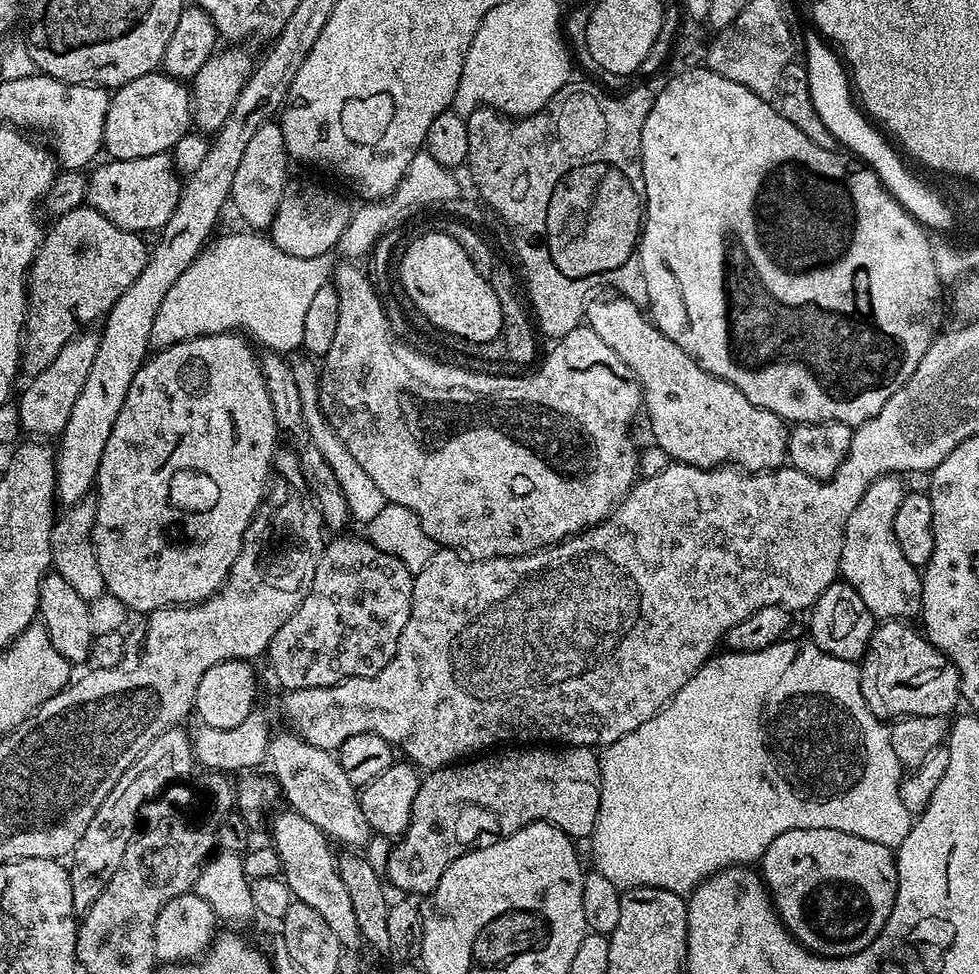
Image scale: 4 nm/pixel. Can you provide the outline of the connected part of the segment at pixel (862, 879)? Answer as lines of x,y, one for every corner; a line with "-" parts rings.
813,828
810,830
786,830
786,834
778,834
778,838
774,838
774,842
770,842
770,846
758,861
758,868
764,877
764,885
768,888
768,895
772,898
776,913
779,914
781,922
788,927
788,933
803,948
809,948
816,956
856,956
862,950
866,950
866,946
870,946
870,942
874,942
876,935
886,928
886,918
890,918
890,910
896,901
898,874
896,873
895,851
882,846
882,842
870,842
870,838
858,838
854,834
846,834
842,830
814,830

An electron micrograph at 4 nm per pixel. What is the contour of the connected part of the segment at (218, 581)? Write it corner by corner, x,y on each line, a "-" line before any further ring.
235,331
223,332
190,338
169,348
159,349
155,354
149,355
138,374
134,374
134,382
130,382
126,402
122,402
122,410
118,410
114,430
110,430
106,450
102,450
102,462
98,466
94,485
96,513
92,535
107,595
121,600
125,609
132,611
133,608
134,611
140,612
139,614
147,614
163,608
201,604
218,592
242,550
244,535
252,519
264,502
270,487
270,477
274,472
274,461
278,455
276,439
281,439
282,433
276,425
274,406
271,404
270,393
260,368
261,357
243,338
245,339
243,335

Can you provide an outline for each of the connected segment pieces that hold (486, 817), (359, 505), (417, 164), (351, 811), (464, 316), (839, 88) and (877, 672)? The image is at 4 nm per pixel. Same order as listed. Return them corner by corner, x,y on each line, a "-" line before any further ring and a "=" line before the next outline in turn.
512,746
507,750
496,750
491,754
484,754
479,758
469,759
467,762
449,764
447,768
431,769
431,771
421,779
420,785
418,786
418,795
414,798
414,810
412,811
412,817
410,818
410,826
404,831
404,835
395,841
393,850
389,854
386,871
387,883
391,885
391,887
393,884
394,887
401,888
401,890
404,891
404,894
412,894
408,892
421,892
421,894
427,893
429,889
438,886
438,878
442,878
442,874
446,874
446,866
450,866
450,862
454,862
458,856
469,851
477,841
484,838
479,838
479,836
484,836
487,832
490,834
489,837
499,838
514,834
518,830
522,830
531,824
539,824
543,822
545,824
552,824
556,828
561,828
567,836
573,838
579,838
579,836
584,836
584,838
591,837
592,833
597,831
598,828
601,794
602,782
600,781
600,757
591,748
578,748
575,746
=
307,354
299,355
291,357
288,364
291,373
294,374
295,385
298,386
305,426
309,430
312,442
322,453
322,458
326,460
338,480
338,486
341,487
341,492
345,496
351,519
353,521
361,520
361,522
370,521
383,510
386,503
382,490
378,490
378,486
374,486
370,474
366,474
366,470
362,470
362,466
358,466
354,454
350,454
350,450
346,450
342,438
338,438
338,434
334,434
330,422
324,417
324,411
320,408
320,368
317,361
=
426,150
416,155
414,162
410,162
408,173
396,187
393,196
386,200
365,203
365,208
357,207
354,212
354,226
344,233
343,247
348,247
347,259
352,262
359,261
359,256
366,257
376,247
377,241
393,227
391,225
403,212
411,210
415,204
440,204
443,200
452,200
459,194
460,188
456,185
457,173
451,168
444,168
442,162
434,162
434,158
=
285,730
269,739
267,757
281,795
293,811
313,822
333,841
347,842
354,850
367,847
374,833
362,811
357,787
346,777
339,759
329,749
312,746
297,733
=
445,232
426,233
422,238
412,238
408,244
408,249
404,253
399,253
398,264
400,260
400,284
403,294
409,295
413,299
414,305
418,306
418,310
429,319
429,322
435,326
441,333
449,332
452,336
457,336
460,342
482,343
490,342
502,330
502,306
498,306
498,294
494,294
494,290
490,290
490,286
486,282
486,278
482,278
482,274
478,274
478,270
474,266
474,262
470,262
470,258
466,258
466,250
462,250
462,246
458,246
458,242
454,242
454,238
450,238
=
812,30
805,38
802,60
810,82
810,98
815,119
824,123
825,130
841,144
841,149
847,150
855,159
867,164
884,184
908,184
908,172
900,172
900,168
896,168
896,164
888,160
889,141
885,133
854,103
849,73
841,57
834,51
833,45
825,40
819,31
=
902,620
877,623
860,664
862,698
866,698
873,714
885,722
906,716
948,716
957,711
956,703
959,705
962,700
960,675
956,667
928,641
919,627
912,627
916,626

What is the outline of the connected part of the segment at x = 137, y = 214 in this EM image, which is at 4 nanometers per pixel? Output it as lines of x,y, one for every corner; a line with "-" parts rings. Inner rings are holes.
163,152
150,154
146,158
109,159
107,163
97,163
91,169
88,176
87,207
98,210
98,214
127,232
159,233
166,226
166,222
170,222
182,189
182,180
172,163
171,155

